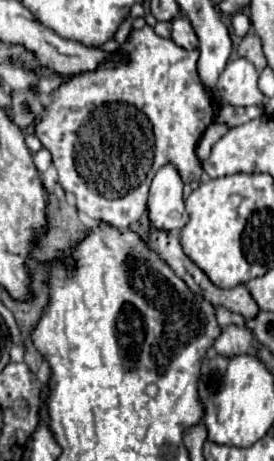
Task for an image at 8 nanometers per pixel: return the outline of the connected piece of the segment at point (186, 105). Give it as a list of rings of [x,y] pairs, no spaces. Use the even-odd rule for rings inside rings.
[[[144,26],[132,30],[128,40],[94,72],[60,76],[64,82],[52,92],[52,102],[46,108],[46,114],[34,126],[42,146],[50,150],[54,158],[60,186],[76,196],[78,210],[96,222],[102,220],[114,224],[118,230],[126,230],[132,222],[140,220],[148,200],[150,182],[162,166],[174,164],[184,184],[200,180],[202,168],[198,164],[196,144],[212,124],[218,106],[214,104],[212,92],[200,84],[196,62],[198,50],[184,50],[170,38],[162,38],[150,26]],[[140,112],[152,126],[140,126]]]

